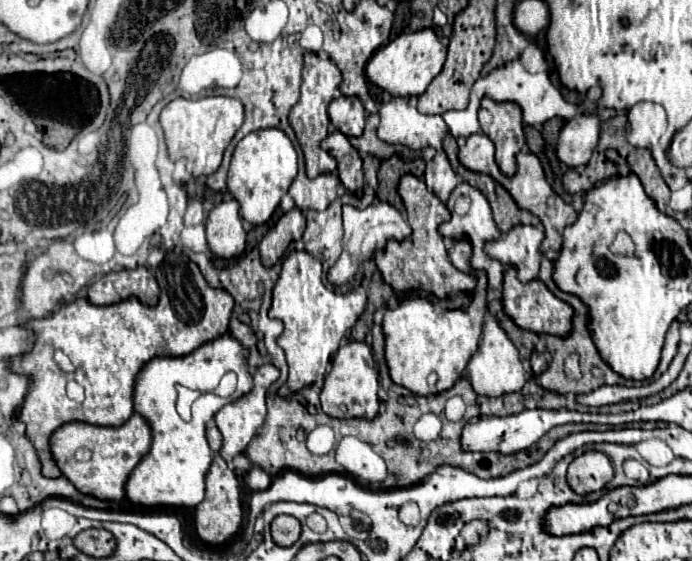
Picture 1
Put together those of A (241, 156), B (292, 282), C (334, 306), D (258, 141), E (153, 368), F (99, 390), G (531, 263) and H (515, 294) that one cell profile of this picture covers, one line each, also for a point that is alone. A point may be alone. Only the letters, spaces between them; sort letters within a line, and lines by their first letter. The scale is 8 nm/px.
A D
B C
E
F
G
H

